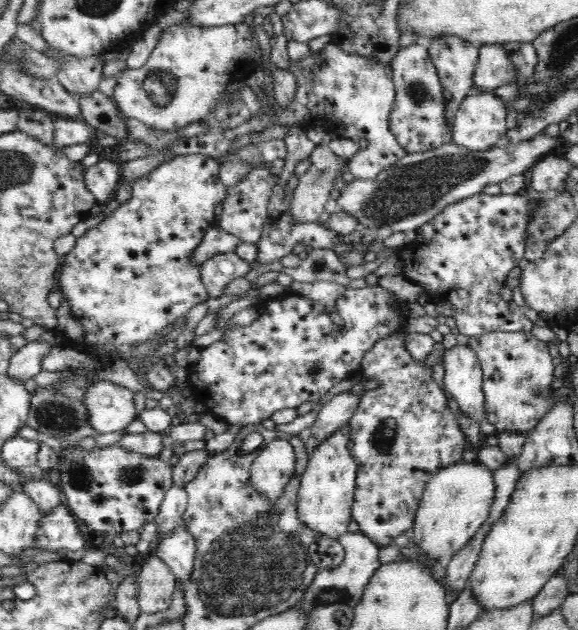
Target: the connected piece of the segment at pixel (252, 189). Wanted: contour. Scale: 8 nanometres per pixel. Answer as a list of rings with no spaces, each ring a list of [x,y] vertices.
[[[260,164],[250,173],[246,173],[234,187],[227,187],[226,197],[222,201],[222,213],[218,222],[219,227],[245,244],[256,244],[261,239],[264,219],[267,215],[267,205],[273,185],[276,183],[270,169]]]

